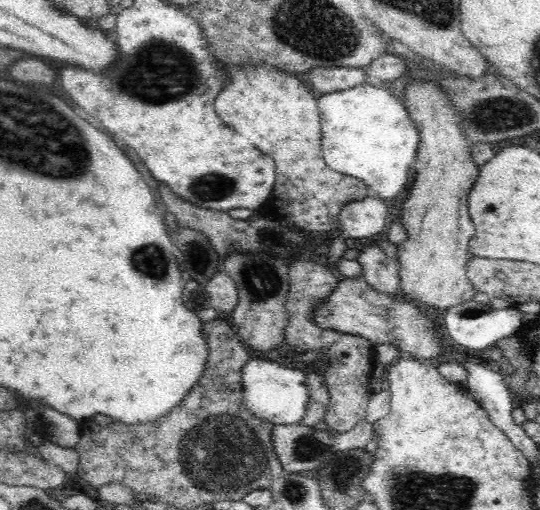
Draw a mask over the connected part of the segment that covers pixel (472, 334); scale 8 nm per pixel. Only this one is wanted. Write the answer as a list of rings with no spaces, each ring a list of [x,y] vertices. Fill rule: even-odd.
[[[471,299],[469,302],[448,308],[444,320],[447,332],[457,344],[464,346],[465,351],[476,351],[489,348],[498,340],[511,336],[522,326],[523,316],[524,314],[514,307],[495,310],[490,303],[481,304]]]

